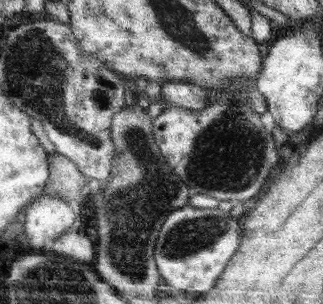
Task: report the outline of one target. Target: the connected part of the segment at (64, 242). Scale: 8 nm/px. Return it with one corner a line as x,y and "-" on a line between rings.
73,228
65,231
61,237
55,237
49,249
65,255
67,259
77,259
79,263
93,263
95,261
94,240
90,232
74,231

